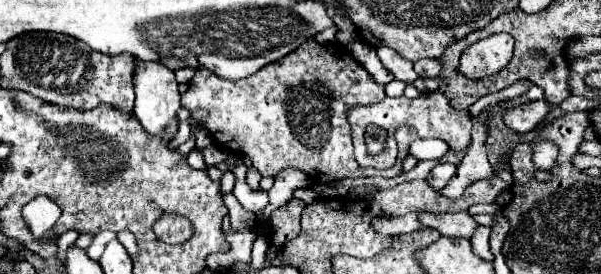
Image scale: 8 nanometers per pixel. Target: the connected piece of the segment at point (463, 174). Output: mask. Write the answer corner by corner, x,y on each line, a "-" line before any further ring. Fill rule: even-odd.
473,117
473,141
461,165
457,167
457,173
451,177
451,183
447,183
447,187
439,191
443,197
451,197
451,199
461,197
465,187
469,187
479,179
489,179
493,175
493,165
487,161
487,149
485,149
487,135
489,135
489,127
483,125
479,117

